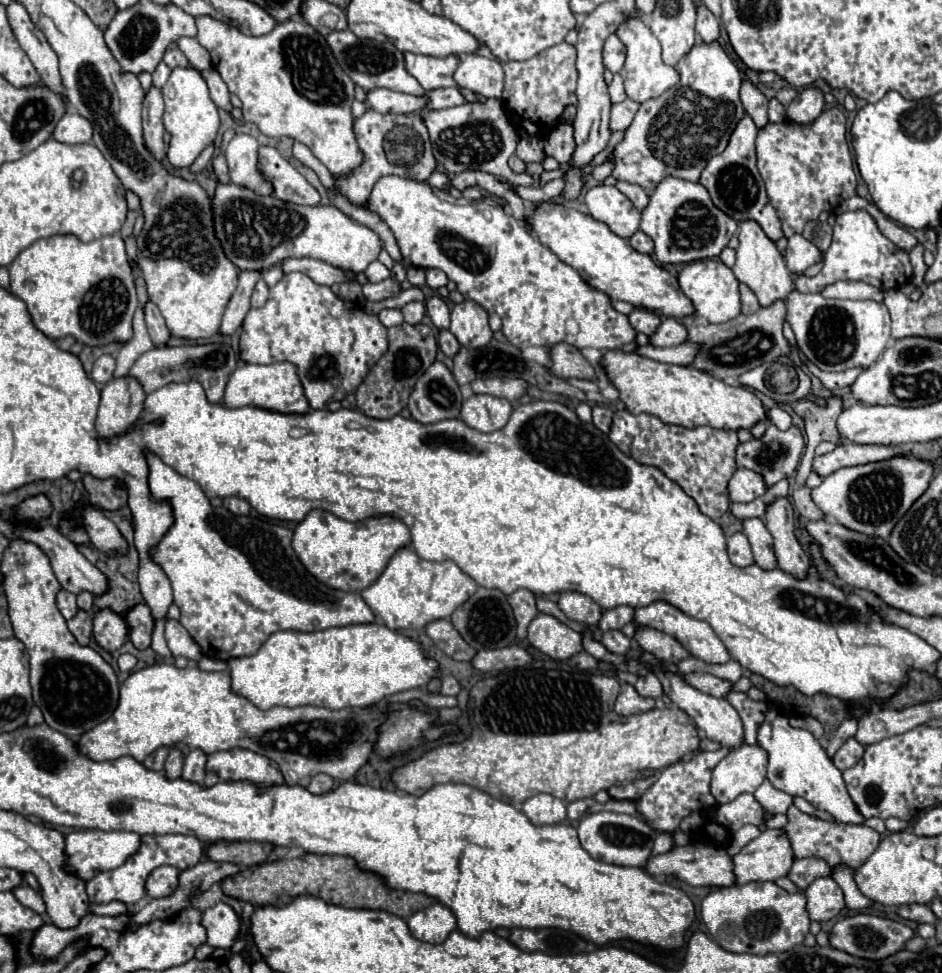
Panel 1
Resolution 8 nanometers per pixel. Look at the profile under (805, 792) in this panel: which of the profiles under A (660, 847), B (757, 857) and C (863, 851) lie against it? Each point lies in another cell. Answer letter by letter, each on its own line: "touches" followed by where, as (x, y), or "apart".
A: apart
B: apart
C: touches (848, 823)

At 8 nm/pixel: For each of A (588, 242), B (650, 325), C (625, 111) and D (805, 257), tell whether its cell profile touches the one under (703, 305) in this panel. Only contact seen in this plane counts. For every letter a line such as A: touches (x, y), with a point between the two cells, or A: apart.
A: touches (685, 295)
B: apart
C: apart
D: apart

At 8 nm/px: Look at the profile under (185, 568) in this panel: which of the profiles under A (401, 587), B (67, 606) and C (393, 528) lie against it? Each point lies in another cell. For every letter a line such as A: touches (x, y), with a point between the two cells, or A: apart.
A: touches (369, 606)
B: apart
C: touches (313, 575)

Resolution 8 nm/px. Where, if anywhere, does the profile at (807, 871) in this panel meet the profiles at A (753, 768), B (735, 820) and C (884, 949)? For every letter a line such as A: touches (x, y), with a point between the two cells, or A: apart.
A: apart
B: apart
C: apart

